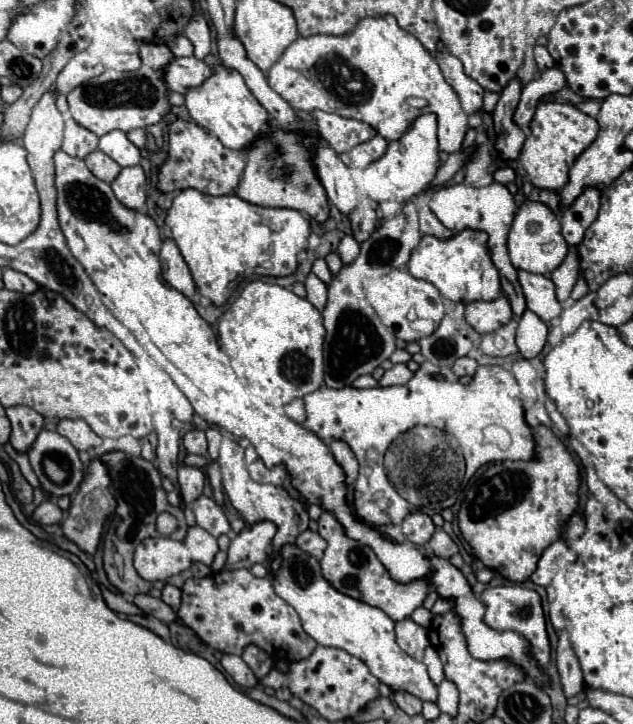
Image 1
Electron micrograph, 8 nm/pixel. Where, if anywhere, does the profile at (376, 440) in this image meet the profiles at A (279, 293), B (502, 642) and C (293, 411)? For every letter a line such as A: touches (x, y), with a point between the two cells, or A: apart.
A: touches (312, 391)
B: touches (315, 435)
C: touches (304, 411)

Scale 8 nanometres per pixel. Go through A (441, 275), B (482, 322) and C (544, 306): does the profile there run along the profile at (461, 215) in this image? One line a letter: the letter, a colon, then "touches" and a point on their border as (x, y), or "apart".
A: touches (489, 251)
B: touches (509, 303)
C: touches (521, 289)

